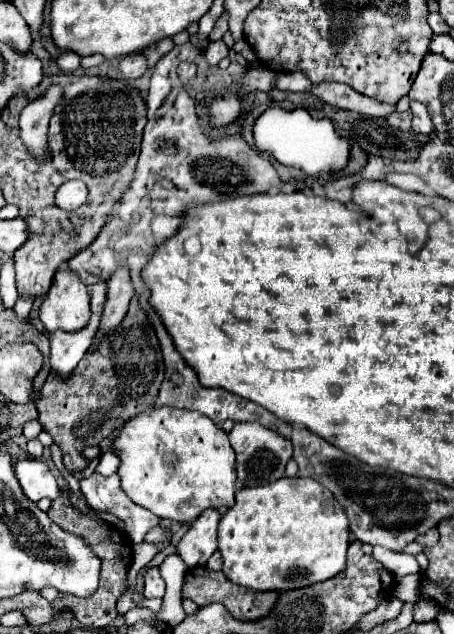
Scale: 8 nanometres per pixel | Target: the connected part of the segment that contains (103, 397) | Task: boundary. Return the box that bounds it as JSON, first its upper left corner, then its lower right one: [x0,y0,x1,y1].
[34,297,164,471]

